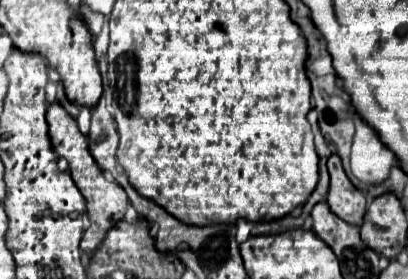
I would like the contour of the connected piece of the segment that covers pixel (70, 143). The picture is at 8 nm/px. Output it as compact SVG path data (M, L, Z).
M51 102L47 106L47 124L49 124L49 136L53 142L53 148L59 156L67 158L69 162L69 172L79 188L79 192L85 198L87 204L87 216L91 226L85 230L83 240L81 240L81 250L91 254L99 244L101 238L105 238L105 230L109 230L109 226L113 222L117 222L117 218L123 218L125 208L129 204L129 198L125 194L125 190L117 184L117 182L107 182L103 176L103 170L99 168L99 164L93 160L91 150L89 150L89 142L87 136L81 134L81 130L77 128L77 122L73 120L73 116L67 114L67 110L59 104L59 102Z

